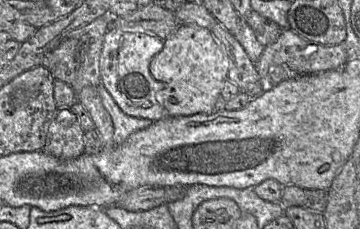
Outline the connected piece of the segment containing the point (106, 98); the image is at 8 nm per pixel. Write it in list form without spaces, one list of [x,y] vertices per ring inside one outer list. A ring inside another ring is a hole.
[[[100,76],[100,83],[97,86],[97,89],[99,91],[103,106],[105,107],[105,109],[108,111],[108,113],[110,114],[112,118],[112,122],[114,126],[113,141],[115,145],[119,145],[123,143],[130,134],[132,134],[135,131],[147,128],[153,123],[152,120],[149,120],[146,118],[137,118],[137,117],[133,117],[133,116],[125,114],[120,109],[120,107],[117,105],[117,103],[115,102],[111,94],[108,92],[108,90],[105,88],[103,83],[101,82],[101,76]]]

